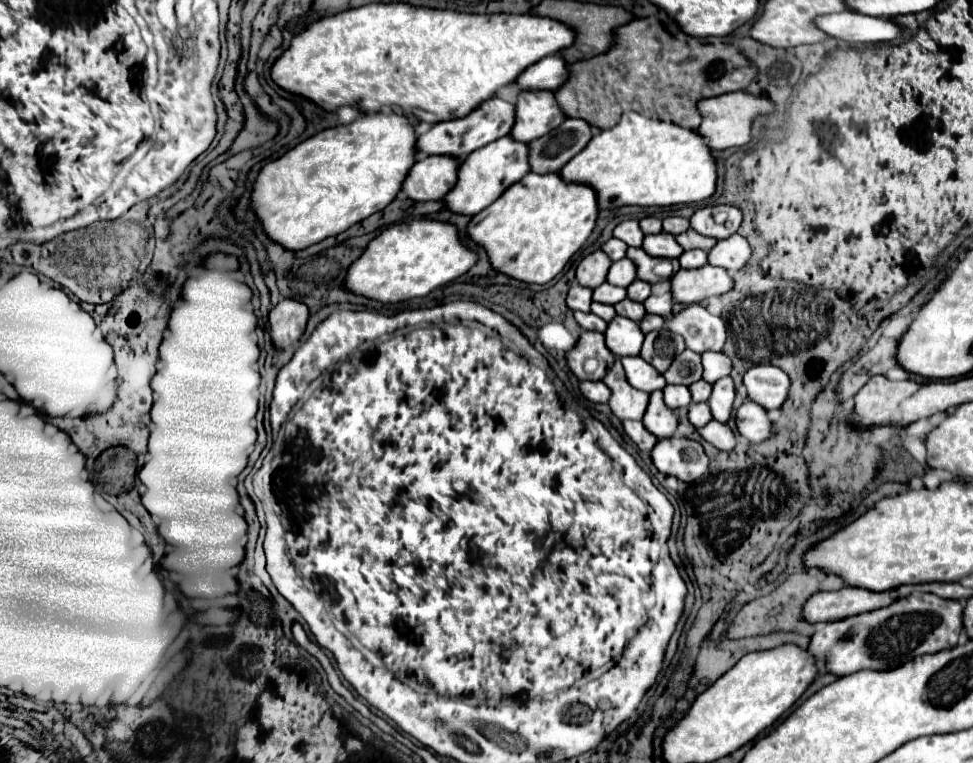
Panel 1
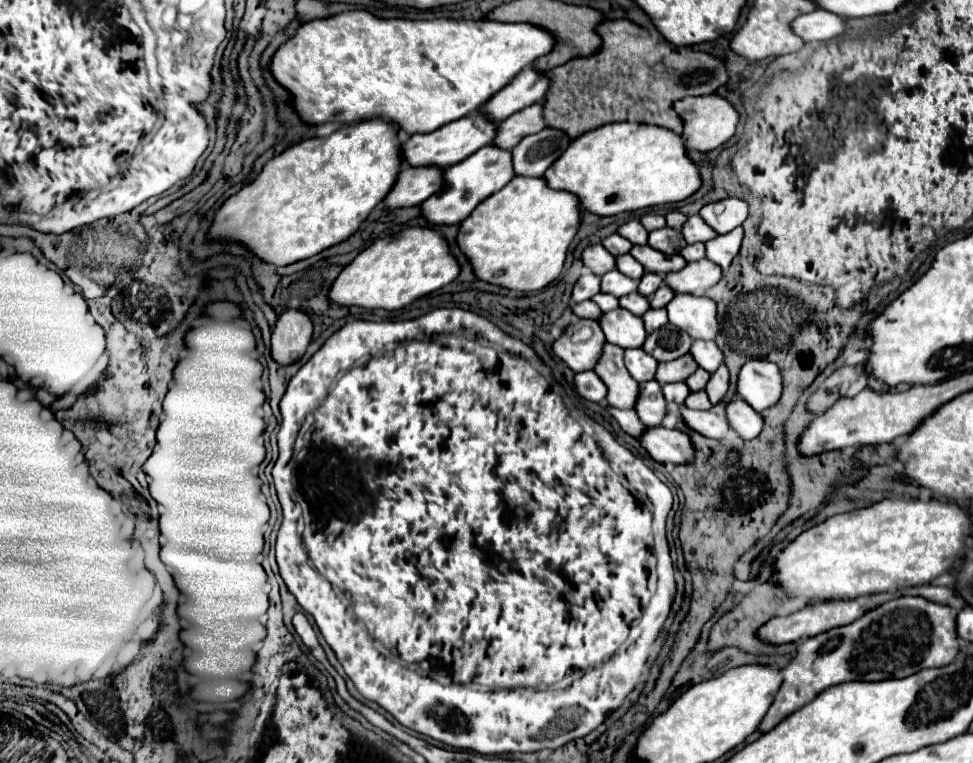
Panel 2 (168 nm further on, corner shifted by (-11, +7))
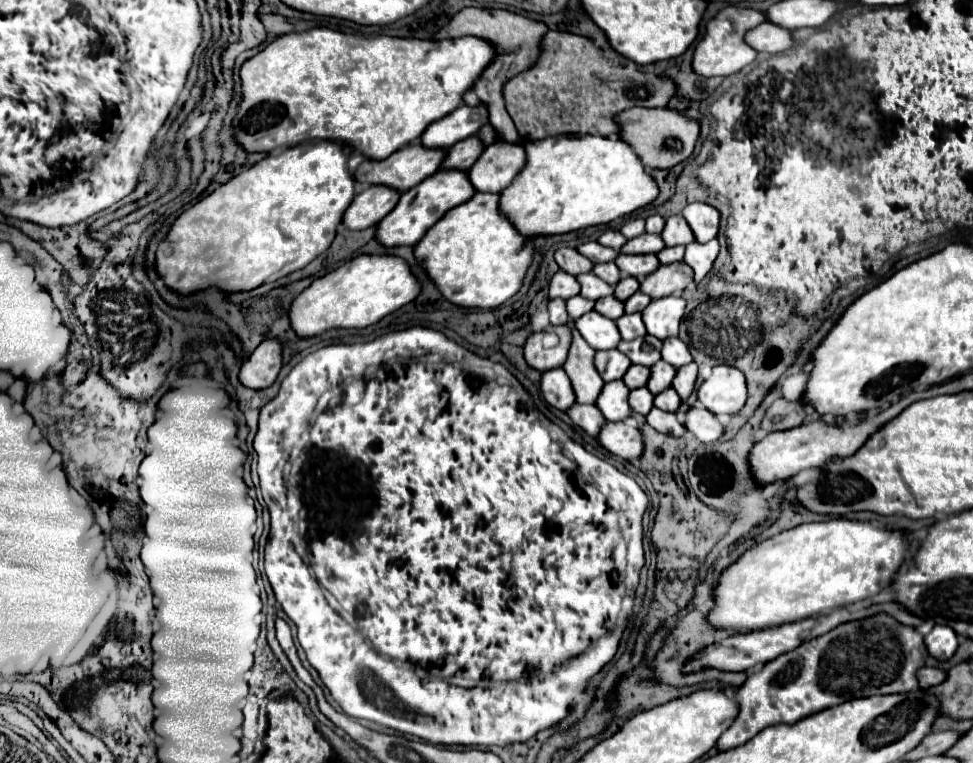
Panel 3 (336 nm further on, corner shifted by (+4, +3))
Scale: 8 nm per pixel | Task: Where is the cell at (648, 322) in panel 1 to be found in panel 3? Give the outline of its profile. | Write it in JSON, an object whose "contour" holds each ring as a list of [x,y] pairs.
{"contour":[[[641,312],[621,316],[621,318],[617,320],[617,326],[619,326],[619,332],[621,332],[621,338],[623,338],[623,340],[635,340],[635,338],[647,334],[645,324],[643,324],[643,320],[641,320]]]}

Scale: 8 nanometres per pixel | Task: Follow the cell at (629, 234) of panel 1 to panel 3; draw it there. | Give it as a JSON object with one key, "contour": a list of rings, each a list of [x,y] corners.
{"contour":[[[607,230],[607,232],[603,232],[603,234],[599,236],[599,242],[601,242],[603,246],[611,246],[611,248],[615,248],[615,250],[621,250],[621,246],[627,242],[627,238],[625,238],[619,230]]]}

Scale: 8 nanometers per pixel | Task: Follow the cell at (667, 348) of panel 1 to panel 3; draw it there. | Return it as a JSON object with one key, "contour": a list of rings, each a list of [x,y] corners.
{"contour":[[[643,336],[635,338],[631,342],[621,342],[617,350],[621,350],[633,364],[643,364],[643,366],[653,366],[653,362],[661,360],[661,346],[663,340],[653,338],[653,336]]]}

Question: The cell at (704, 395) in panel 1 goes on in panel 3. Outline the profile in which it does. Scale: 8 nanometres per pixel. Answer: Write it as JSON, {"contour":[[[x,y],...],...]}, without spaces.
{"contour":[[[659,360],[655,366],[651,366],[651,378],[649,378],[649,382],[647,382],[647,388],[649,388],[653,394],[659,394],[661,390],[671,388],[673,374],[677,374],[675,368],[669,366],[667,362]]]}

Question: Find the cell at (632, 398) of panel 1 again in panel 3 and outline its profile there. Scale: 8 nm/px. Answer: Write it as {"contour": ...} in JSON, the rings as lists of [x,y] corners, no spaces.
{"contour":[[[569,322],[569,328],[573,330],[573,344],[563,370],[571,378],[577,402],[595,404],[597,394],[601,394],[601,386],[605,386],[605,380],[601,378],[601,374],[597,374],[597,368],[593,368],[593,356],[597,352],[589,344],[585,344],[573,322]]]}

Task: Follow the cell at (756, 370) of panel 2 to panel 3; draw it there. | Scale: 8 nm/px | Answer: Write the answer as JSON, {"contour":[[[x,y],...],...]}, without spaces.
{"contour":[[[721,364],[713,368],[711,378],[707,378],[697,390],[699,402],[715,414],[737,414],[747,402],[747,382],[741,370]]]}

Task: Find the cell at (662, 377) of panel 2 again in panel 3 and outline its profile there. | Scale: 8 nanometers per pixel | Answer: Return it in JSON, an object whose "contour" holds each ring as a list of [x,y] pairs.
{"contour":[[[631,366],[631,368],[627,370],[627,374],[623,376],[623,382],[625,382],[631,390],[645,386],[645,382],[649,382],[649,368],[647,368],[647,366]]]}

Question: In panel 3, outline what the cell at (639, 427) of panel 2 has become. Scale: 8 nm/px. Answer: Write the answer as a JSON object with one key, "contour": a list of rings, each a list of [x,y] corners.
{"contour":[[[575,404],[569,408],[567,412],[571,416],[571,420],[581,426],[587,434],[591,436],[599,436],[601,426],[605,424],[605,418],[601,418],[601,410],[597,410],[597,406],[585,406],[585,404]]]}

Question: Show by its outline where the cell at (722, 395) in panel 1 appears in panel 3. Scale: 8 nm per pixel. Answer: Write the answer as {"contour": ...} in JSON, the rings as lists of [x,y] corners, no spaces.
{"contour":[[[691,362],[683,368],[677,370],[677,376],[673,380],[673,388],[677,390],[677,394],[681,394],[683,400],[687,400],[691,396],[691,392],[697,386],[697,364]]]}

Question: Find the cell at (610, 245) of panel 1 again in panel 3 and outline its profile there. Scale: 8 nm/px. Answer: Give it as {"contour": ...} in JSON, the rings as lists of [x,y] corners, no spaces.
{"contour":[[[585,242],[585,244],[577,246],[577,250],[579,250],[579,254],[587,256],[593,264],[597,264],[597,262],[611,262],[619,254],[617,250],[607,248],[607,246],[601,246],[599,242]]]}

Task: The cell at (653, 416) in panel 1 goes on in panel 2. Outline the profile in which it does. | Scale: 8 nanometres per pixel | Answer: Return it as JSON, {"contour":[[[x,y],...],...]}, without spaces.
{"contour":[[[650,380],[650,382],[640,384],[634,410],[640,418],[640,422],[644,422],[644,426],[660,426],[662,424],[662,418],[666,414],[666,402],[664,402],[664,396],[660,394],[658,382]]]}

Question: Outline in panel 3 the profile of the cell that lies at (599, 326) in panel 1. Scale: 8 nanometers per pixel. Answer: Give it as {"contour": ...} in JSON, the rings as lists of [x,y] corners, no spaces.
{"contour":[[[549,300],[549,320],[551,324],[569,324],[569,312],[565,300]]]}

